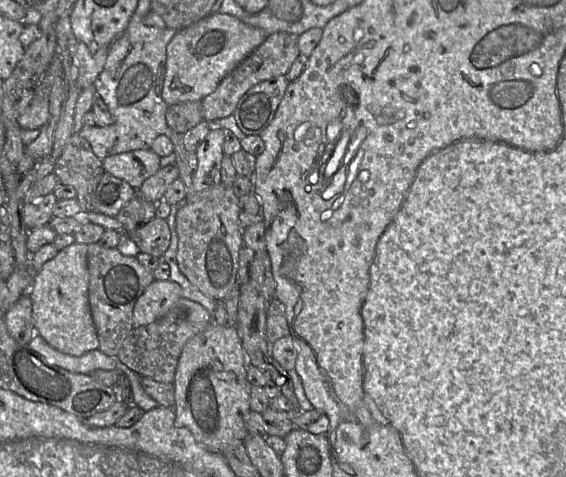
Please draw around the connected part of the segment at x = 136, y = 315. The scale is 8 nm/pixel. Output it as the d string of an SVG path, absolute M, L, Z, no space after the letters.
M154 280L133 308L133 328L148 325L163 315L182 297L180 285L171 280Z

